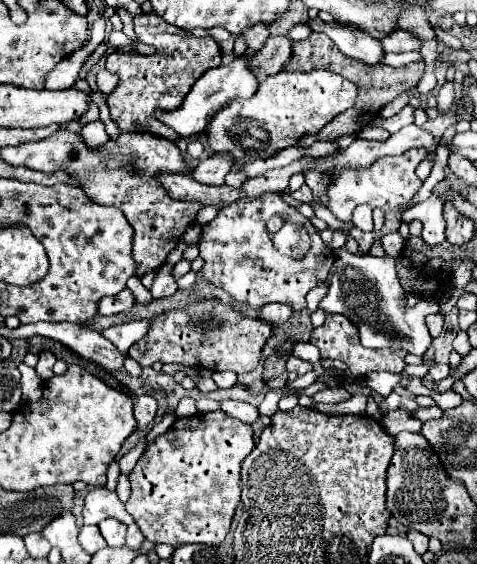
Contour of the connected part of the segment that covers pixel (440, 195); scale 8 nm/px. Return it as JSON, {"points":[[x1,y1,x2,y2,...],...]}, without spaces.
{"points":[[439,181,437,187,431,191,431,197,427,201,421,201,419,205,411,207,403,213,403,221,411,223,413,219,421,219,423,223,423,241,429,245,445,241,445,219,443,219,443,205,447,191,451,189,451,181]]}

